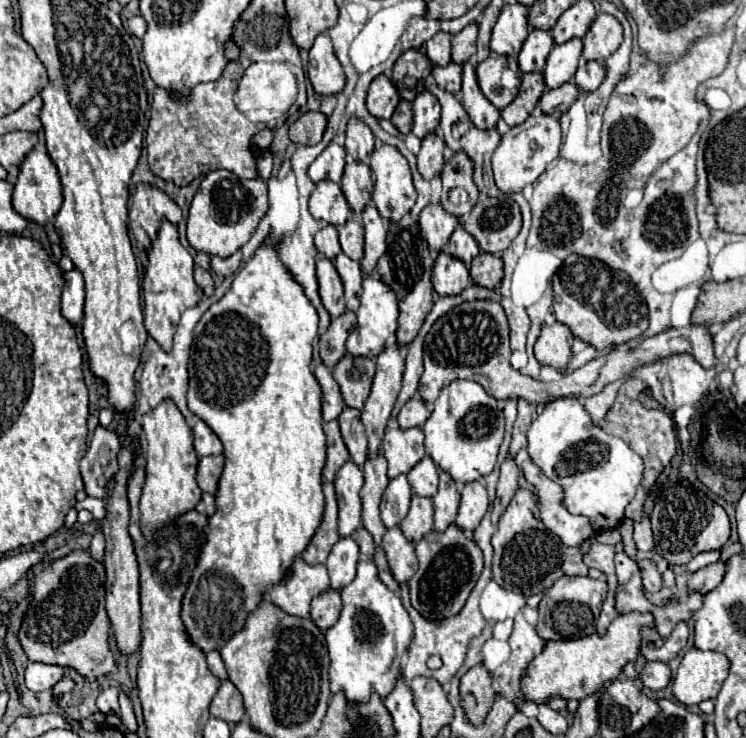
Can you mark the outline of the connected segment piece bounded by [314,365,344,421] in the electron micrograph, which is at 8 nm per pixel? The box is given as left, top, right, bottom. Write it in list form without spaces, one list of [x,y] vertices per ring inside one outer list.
[[[318,365],[314,369],[314,375],[322,387],[322,417],[324,421],[338,419],[338,415],[344,409],[344,399],[340,393],[340,385],[334,381],[332,371],[326,365]]]

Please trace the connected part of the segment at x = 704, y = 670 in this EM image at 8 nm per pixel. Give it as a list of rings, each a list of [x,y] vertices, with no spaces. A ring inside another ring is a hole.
[[[690,649],[678,665],[672,685],[674,697],[684,705],[698,705],[708,697],[716,697],[728,677],[728,667],[724,653]]]

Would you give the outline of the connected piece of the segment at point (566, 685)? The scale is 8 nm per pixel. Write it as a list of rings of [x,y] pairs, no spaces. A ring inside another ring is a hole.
[[[648,613],[620,615],[608,627],[604,637],[588,635],[574,641],[548,641],[540,655],[532,659],[528,671],[520,679],[520,693],[528,703],[548,703],[552,697],[560,699],[584,699],[604,687],[606,681],[616,679],[628,661],[636,661],[640,651],[640,627],[654,627],[654,619]]]

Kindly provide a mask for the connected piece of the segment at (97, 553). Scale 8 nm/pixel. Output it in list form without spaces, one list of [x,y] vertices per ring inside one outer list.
[[[98,523],[98,531],[94,533],[92,537],[92,545],[90,545],[90,553],[96,561],[100,561],[104,557],[104,533],[100,529],[100,523]]]

